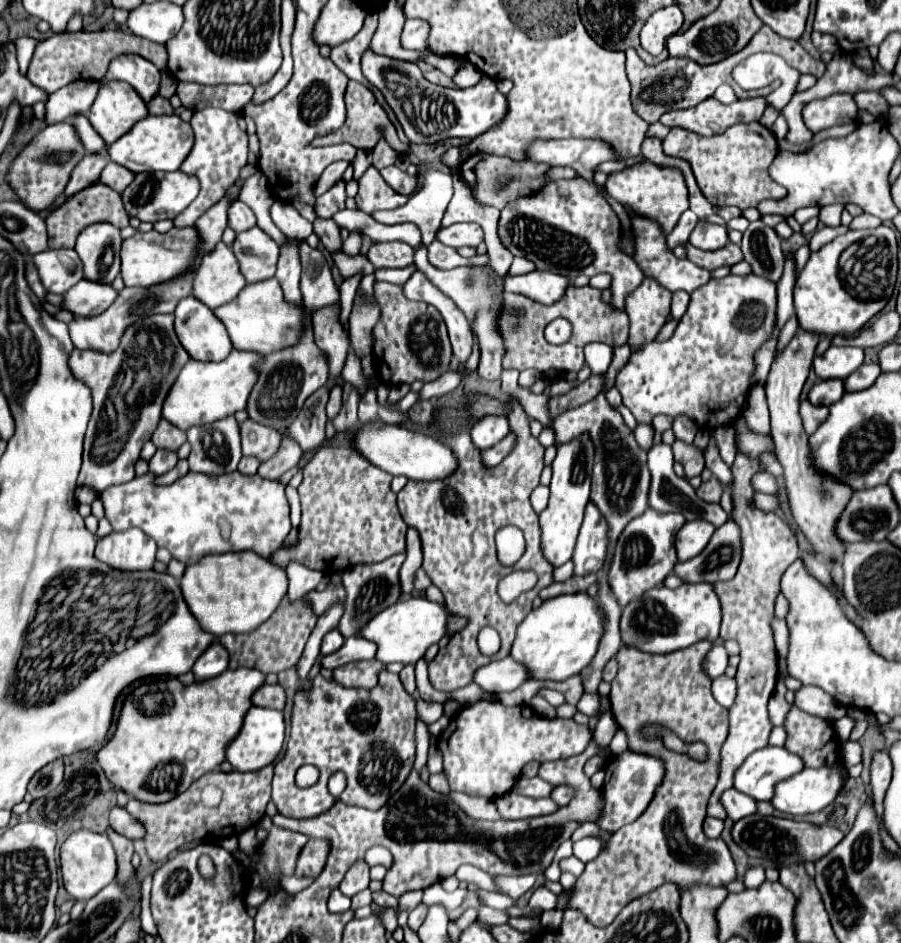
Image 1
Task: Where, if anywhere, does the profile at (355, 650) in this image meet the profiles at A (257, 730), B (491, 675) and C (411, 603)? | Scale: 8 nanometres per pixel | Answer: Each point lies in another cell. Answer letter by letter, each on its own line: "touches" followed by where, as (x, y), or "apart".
A: apart
B: apart
C: touches (371, 642)

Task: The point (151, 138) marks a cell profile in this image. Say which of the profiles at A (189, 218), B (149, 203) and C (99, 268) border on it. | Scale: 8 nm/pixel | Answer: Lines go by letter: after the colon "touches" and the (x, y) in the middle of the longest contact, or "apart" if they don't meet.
A: touches (192, 146)
B: touches (157, 170)
C: apart

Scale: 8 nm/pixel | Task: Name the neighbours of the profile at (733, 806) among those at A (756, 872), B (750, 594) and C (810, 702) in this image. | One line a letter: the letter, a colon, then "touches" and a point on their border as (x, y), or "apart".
A: apart
B: touches (722, 802)
C: apart

